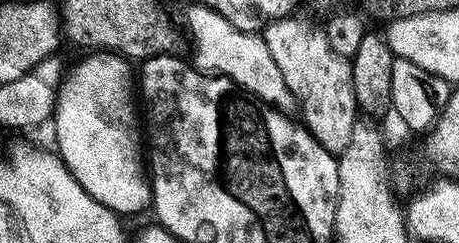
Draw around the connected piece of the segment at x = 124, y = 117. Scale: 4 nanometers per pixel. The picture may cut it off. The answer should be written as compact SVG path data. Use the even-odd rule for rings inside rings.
M90 52L85 55L87 58L75 68L74 72L65 77L64 85L59 93L58 105L55 107L52 119L54 134L58 137L57 153L63 162L66 163L72 176L83 186L84 192L90 197L94 197L100 204L115 212L119 216L125 214L138 214L141 210L149 211L152 206L152 195L150 192L150 180L147 171L144 169L144 134L140 129L140 114L134 111L134 98L136 102L136 78L130 75L131 63L123 58L121 54L111 54L109 52Z

